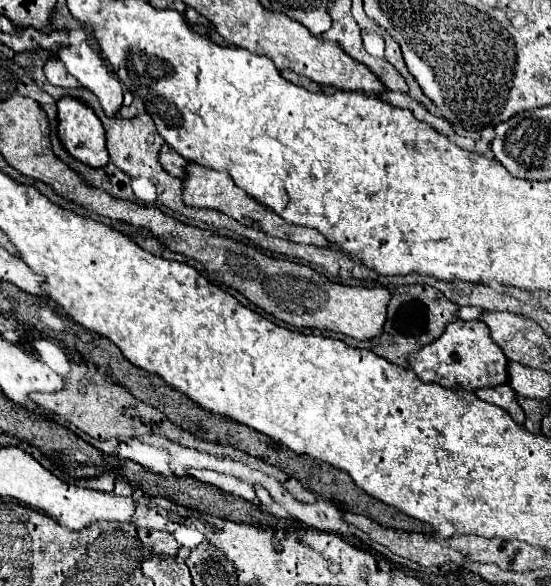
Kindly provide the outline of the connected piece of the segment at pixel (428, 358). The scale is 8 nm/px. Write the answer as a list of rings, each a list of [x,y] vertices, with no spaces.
[[[452,321],[442,335],[420,351],[408,355],[410,369],[424,383],[438,383],[442,387],[462,387],[476,391],[482,387],[496,387],[506,383],[506,357],[502,349],[490,339],[488,327],[482,321]]]

